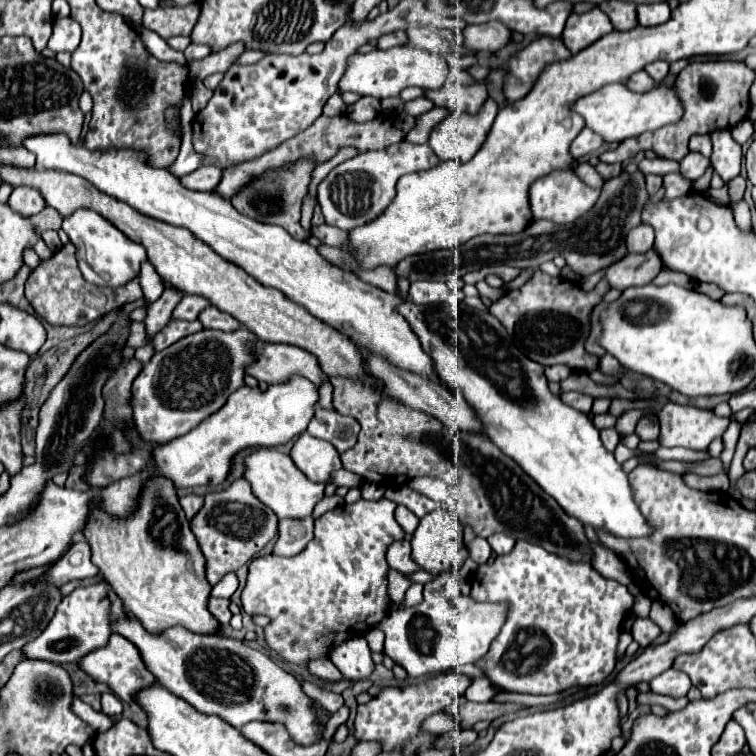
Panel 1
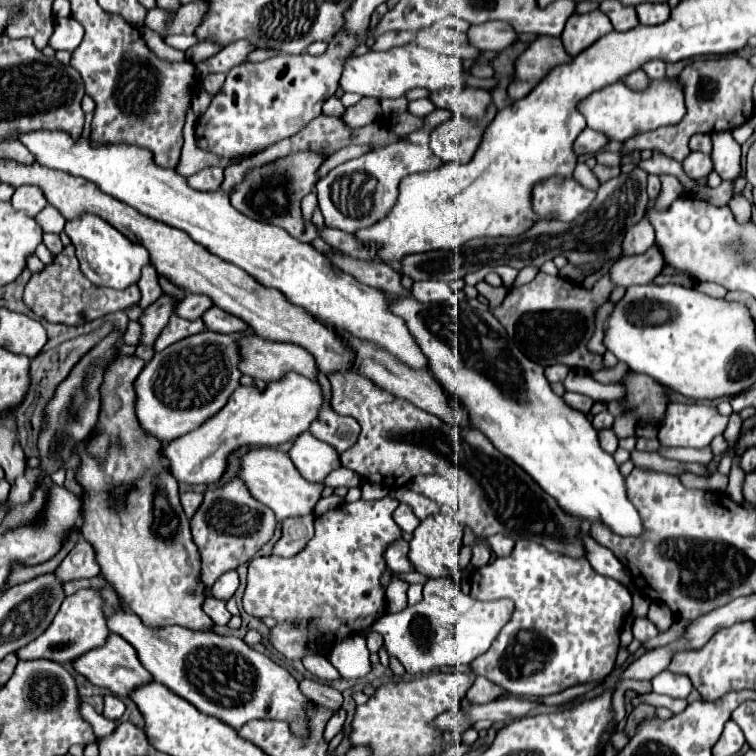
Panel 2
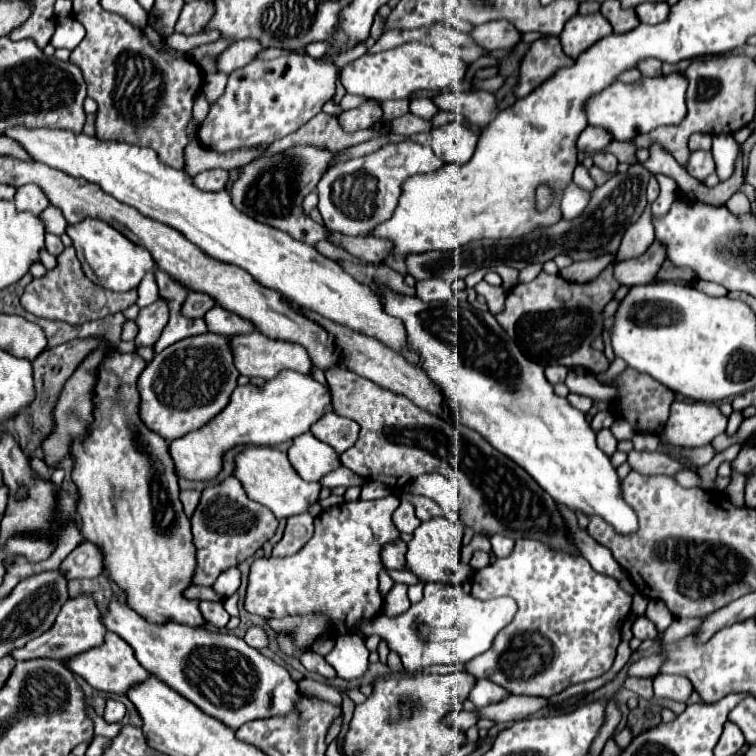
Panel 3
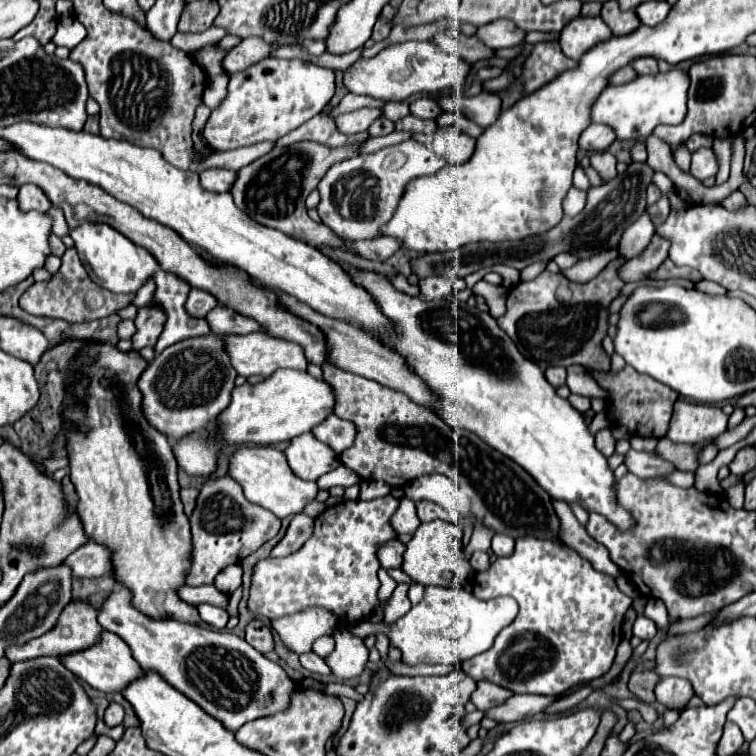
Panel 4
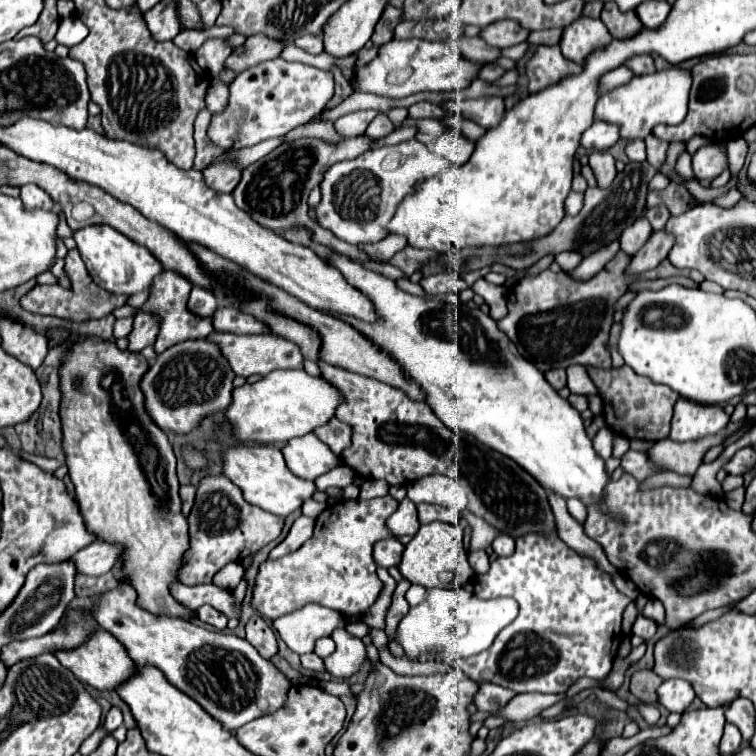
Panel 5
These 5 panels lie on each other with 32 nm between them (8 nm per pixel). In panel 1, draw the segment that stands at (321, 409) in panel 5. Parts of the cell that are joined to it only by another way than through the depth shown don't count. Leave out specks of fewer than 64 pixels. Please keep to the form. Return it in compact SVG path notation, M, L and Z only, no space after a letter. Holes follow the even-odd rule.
M294 376L292 380L288 380L286 384L270 384L266 390L260 388L248 388L242 386L240 390L236 390L228 402L224 404L224 408L220 408L220 412L208 416L208 420L204 420L202 424L198 424L192 432L178 436L176 440L158 446L154 450L152 462L156 462L156 472L160 476L172 478L176 488L194 488L194 486L218 486L226 480L228 472L230 472L230 464L232 464L232 456L236 452L240 452L246 446L252 448L272 448L272 446L280 446L290 442L294 436L302 434L308 428L308 422L314 416L314 408L318 404L318 386L312 384L308 378L302 376Z

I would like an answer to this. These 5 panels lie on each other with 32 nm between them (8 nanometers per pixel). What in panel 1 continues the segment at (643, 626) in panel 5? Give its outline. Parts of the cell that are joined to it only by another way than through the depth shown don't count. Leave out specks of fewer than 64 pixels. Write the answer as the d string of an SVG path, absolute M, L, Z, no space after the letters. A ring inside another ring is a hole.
M636 618L634 626L632 626L632 636L634 636L634 640L642 648L646 648L658 634L660 634L660 628L652 620L648 620L648 618Z

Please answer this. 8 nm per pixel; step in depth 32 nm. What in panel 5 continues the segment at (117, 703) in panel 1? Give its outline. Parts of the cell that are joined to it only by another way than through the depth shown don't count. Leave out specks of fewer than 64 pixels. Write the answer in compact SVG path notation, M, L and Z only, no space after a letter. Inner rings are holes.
M112 708L104 720L104 728L112 734L118 726L122 726L122 712L118 708Z

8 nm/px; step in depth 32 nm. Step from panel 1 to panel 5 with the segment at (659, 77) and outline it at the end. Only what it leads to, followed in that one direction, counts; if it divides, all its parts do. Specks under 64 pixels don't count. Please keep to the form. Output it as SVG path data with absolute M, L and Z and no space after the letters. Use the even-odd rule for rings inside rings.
M632 56L632 60L628 60L628 66L636 76L640 74L652 74L654 72L654 62L652 62L652 56Z

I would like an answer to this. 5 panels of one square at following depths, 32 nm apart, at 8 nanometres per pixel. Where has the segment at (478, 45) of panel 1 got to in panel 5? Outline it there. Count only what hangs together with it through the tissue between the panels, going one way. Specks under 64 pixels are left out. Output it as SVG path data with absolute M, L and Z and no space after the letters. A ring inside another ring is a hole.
M500 20L490 24L488 28L482 28L480 34L490 46L496 48L508 48L520 42L526 42L530 36L528 28L520 28L520 24L516 24L516 20Z

